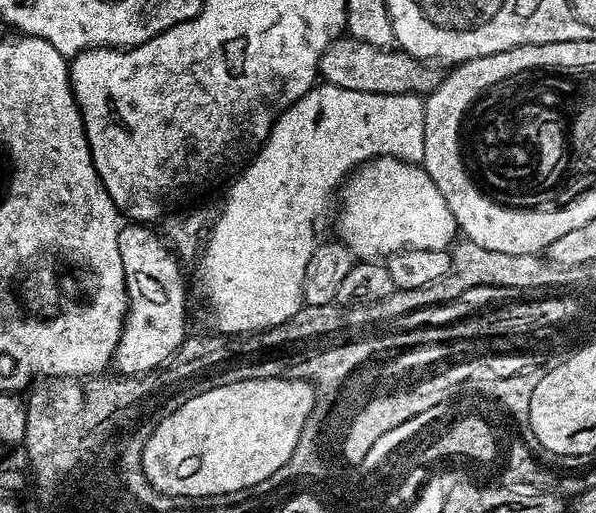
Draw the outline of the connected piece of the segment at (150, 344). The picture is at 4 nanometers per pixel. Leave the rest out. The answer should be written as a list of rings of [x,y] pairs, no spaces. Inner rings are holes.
[[[145,223],[122,224],[119,255],[123,259],[129,311],[125,315],[125,329],[113,353],[112,364],[118,374],[139,377],[161,369],[186,339],[185,273],[169,242],[158,230],[156,233]]]

